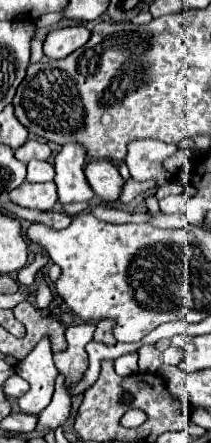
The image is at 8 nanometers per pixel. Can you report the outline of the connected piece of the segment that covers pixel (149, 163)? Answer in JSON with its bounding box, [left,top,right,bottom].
[125,139,179,187]

